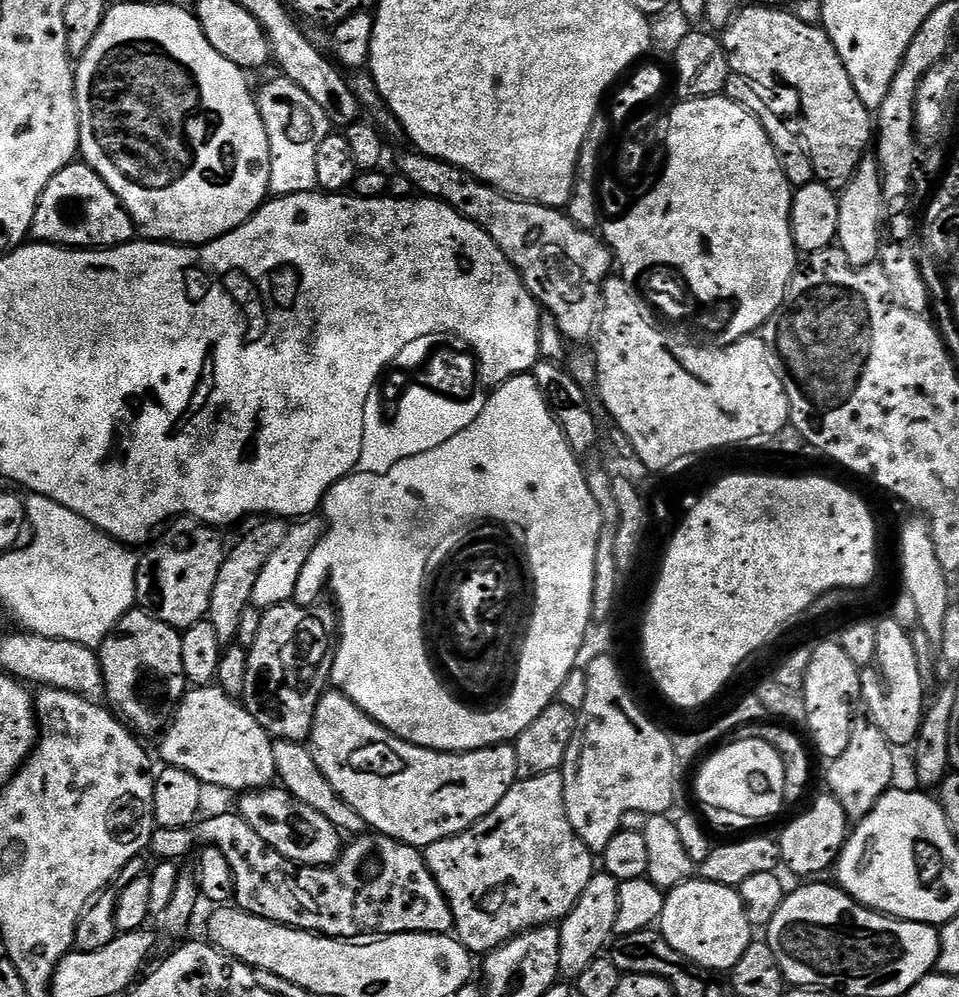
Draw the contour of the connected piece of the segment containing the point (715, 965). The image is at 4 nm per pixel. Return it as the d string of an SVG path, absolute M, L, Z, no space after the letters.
M699 878L687 880L665 895L658 931L678 954L717 974L732 969L754 939L754 929L746 918L739 891Z

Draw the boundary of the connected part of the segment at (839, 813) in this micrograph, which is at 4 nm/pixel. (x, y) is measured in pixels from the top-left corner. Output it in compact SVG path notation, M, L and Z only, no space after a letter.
M823 794L797 820L792 820L784 828L784 833L778 836L780 858L783 867L789 868L800 878L816 878L819 872L833 867L836 857L844 849L844 841L848 839L850 821L846 810L831 794Z

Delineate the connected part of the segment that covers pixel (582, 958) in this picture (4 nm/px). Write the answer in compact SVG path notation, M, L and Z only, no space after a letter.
M597 871L590 882L586 882L586 890L582 890L582 898L578 898L574 910L570 910L570 914L559 925L560 970L565 977L580 976L582 970L586 970L586 966L590 966L590 962L594 962L609 947L616 930L619 889L620 881L606 871Z

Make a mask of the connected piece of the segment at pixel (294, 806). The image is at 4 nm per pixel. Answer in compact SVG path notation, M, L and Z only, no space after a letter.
M269 786L254 792L245 792L239 797L239 800L238 814L252 827L254 834L258 834L258 838L262 838L262 842L269 844L279 856L286 857L293 864L323 868L334 864L340 856L342 851L340 829L334 827L326 818L322 818L322 814L318 814L318 810L310 810L310 806L306 806L306 802L298 802L298 798L290 795L283 786Z

